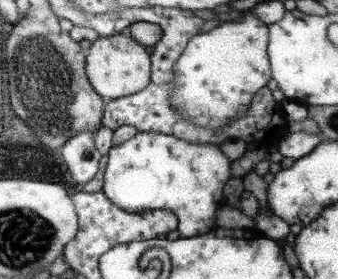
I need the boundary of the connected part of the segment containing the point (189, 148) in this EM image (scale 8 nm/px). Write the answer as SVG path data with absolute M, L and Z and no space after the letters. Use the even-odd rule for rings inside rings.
M138 132L132 139L112 146L108 153L108 162L104 173L103 192L114 205L130 213L168 210L177 214L177 230L182 238L196 237L212 231L216 227L216 211L226 203L222 196L224 186L232 177L231 160L212 143L200 144L184 141L156 132Z

